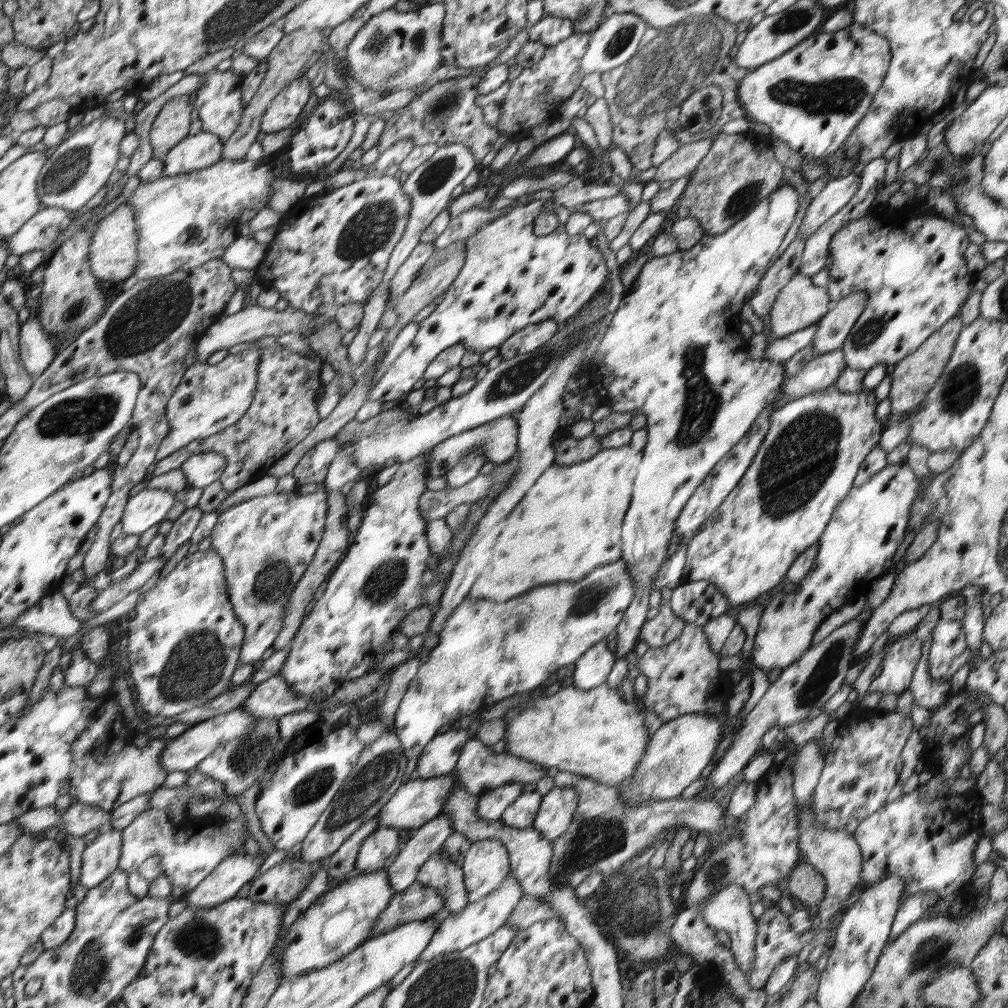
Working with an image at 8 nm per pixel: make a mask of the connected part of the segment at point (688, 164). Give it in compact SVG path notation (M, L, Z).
M720 131L712 136L680 145L670 158L660 164L660 166L657 166L653 179L660 183L661 189L664 190L675 180L693 173L698 163L702 161L702 158L708 154L708 150L712 148L712 141L718 133Z

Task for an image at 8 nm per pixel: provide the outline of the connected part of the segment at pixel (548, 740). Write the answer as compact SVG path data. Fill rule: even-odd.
M572 683L562 687L554 686L544 695L527 701L521 711L507 722L503 736L506 740L505 752L539 766L549 769L556 767L560 771L579 774L609 787L616 787L633 777L637 762L641 760L651 740L644 726L644 718L638 712L638 705L638 700L622 702L620 692L607 683L586 691L576 688Z

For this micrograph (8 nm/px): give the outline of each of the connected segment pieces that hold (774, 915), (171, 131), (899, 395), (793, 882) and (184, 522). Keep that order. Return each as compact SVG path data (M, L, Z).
M767 908L764 914L757 918L756 926L758 927L757 935L754 945L754 966L748 974L748 984L750 984L753 991L759 991L760 988L764 988L764 984L768 982L770 978L770 972L788 956L796 956L798 952L810 942L814 937L812 929L804 934L796 934L790 930L790 922L788 918L776 908Z
M190 95L173 96L161 106L149 132L154 159L163 161L166 153L180 142L180 139L189 135L192 122L190 112L194 107L189 98Z
M960 316L951 318L930 336L916 352L912 352L900 364L890 368L888 375L892 378L892 386L888 400L891 401L891 413L903 413L923 404L924 398L930 393L938 381L938 377L942 375L944 367L948 365L963 325L964 322Z
M803 862L787 878L783 884L783 889L796 897L807 907L819 906L822 898L826 898L826 880L825 876L814 866Z
M198 507L186 509L186 512L173 522L170 532L165 535L165 543L160 555L168 560L184 542L188 542L202 515L203 512Z

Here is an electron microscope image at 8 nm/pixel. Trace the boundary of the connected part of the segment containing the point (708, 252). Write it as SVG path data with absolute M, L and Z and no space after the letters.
M790 184L775 190L766 198L758 202L757 206L736 225L728 229L725 233L716 234L714 236L704 235L698 244L692 248L683 251L676 251L665 256L654 257L648 259L642 266L638 277L635 279L631 287L627 290L625 297L621 300L618 309L614 312L614 317L608 325L606 334L600 340L592 361L590 362L586 372L589 377L589 388L595 390L597 406L610 406L614 412L627 412L639 409L639 413L646 415L648 423L647 443L644 448L644 457L638 470L636 481L634 482L633 502L629 506L626 513L626 528L622 530L622 540L624 540L622 559L627 562L633 581L638 586L638 594L632 604L629 605L621 624L617 627L618 642L616 642L616 651L613 652L616 659L626 656L628 652L635 649L637 640L640 639L642 626L645 624L646 613L648 612L648 598L650 598L651 582L657 570L661 568L668 552L669 540L675 530L677 518L681 516L689 499L693 497L694 491L704 482L704 477L714 468L714 465L722 460L722 457L751 429L754 420L758 418L758 414L766 408L770 403L775 402L778 391L781 390L782 382L785 381L785 368L780 364L768 362L768 360L752 360L748 354L748 341L745 341L740 333L741 320L739 316L742 304L746 302L748 294L752 294L752 290L760 285L762 276L765 276L766 268L770 264L770 260L774 258L778 246L782 244L790 224L794 222L794 216L798 212L798 192Z

